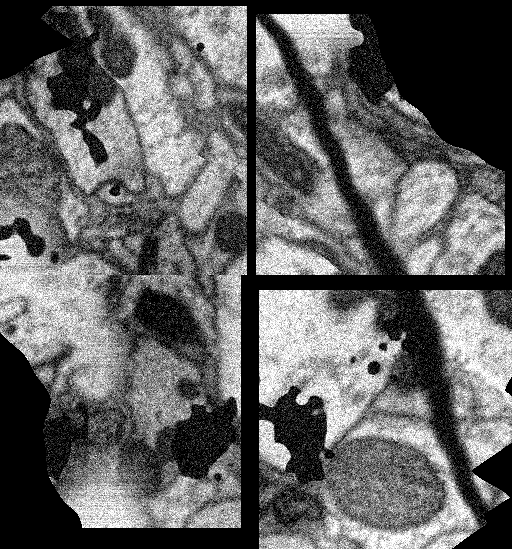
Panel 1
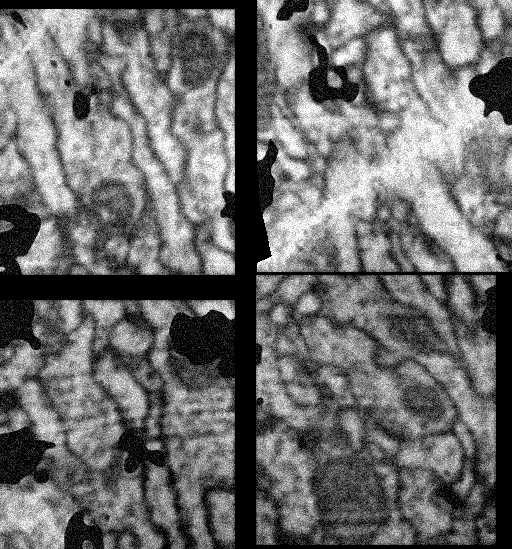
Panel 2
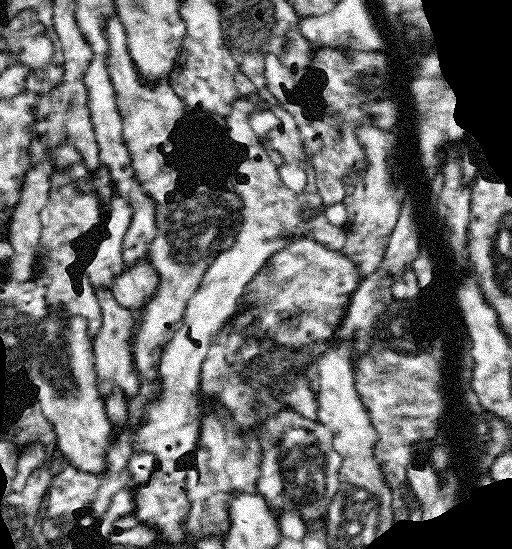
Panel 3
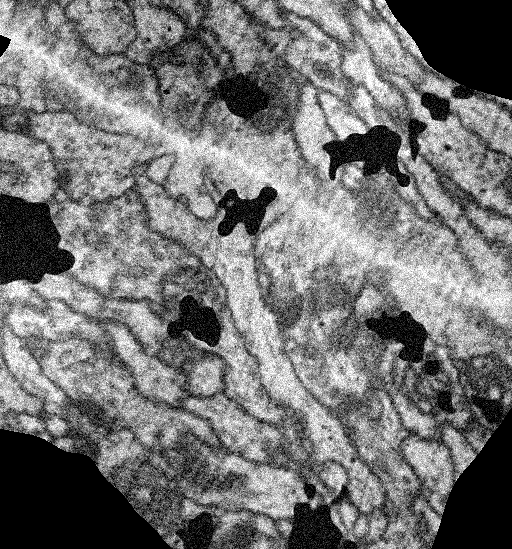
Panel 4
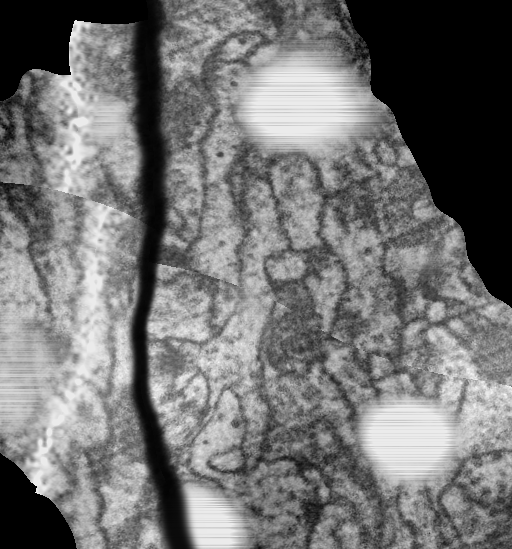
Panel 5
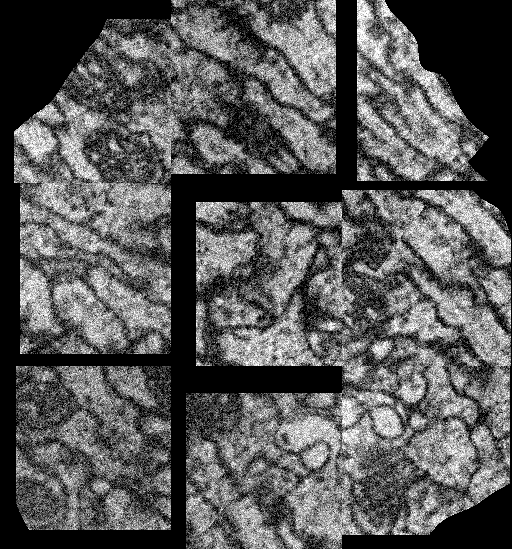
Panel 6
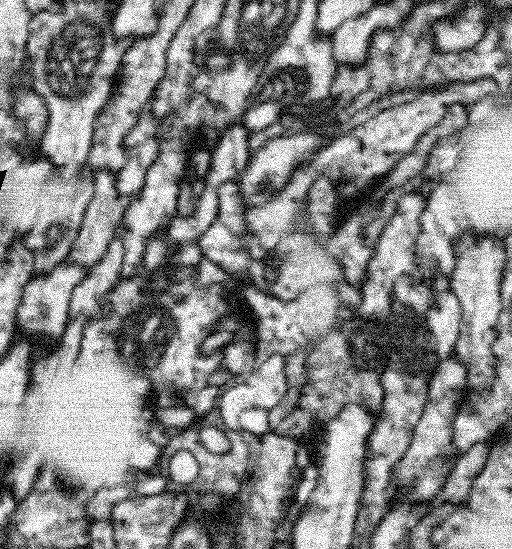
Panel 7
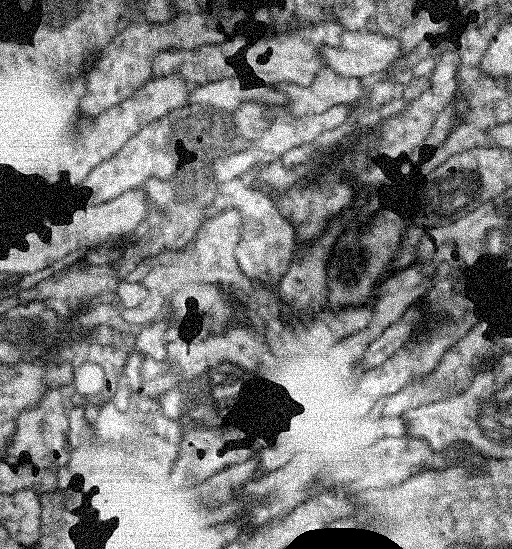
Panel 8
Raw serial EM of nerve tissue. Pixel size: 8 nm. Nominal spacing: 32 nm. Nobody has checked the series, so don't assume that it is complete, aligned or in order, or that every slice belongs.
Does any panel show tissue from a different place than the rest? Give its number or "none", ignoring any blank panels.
1

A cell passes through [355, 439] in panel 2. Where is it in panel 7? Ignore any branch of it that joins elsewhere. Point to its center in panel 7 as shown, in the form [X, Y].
[215, 441]

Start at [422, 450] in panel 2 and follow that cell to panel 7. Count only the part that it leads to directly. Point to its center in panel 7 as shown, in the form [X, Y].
[123, 484]

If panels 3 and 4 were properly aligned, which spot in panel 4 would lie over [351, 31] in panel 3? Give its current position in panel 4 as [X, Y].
[159, 35]

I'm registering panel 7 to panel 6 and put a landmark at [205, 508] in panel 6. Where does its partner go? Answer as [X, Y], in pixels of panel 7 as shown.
[424, 428]

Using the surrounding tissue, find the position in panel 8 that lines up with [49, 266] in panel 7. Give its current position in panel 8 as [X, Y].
[312, 482]

